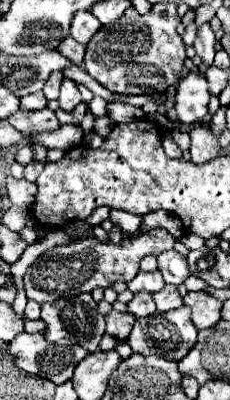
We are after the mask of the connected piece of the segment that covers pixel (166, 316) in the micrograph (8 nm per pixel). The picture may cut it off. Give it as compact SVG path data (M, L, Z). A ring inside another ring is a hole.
M182 305L178 309L172 309L172 311L166 311L166 313L158 313L158 315L148 317L148 319L138 319L134 323L134 329L132 329L132 335L130 335L128 343L130 343L130 347L136 353L142 353L142 355L158 355L158 357L164 357L168 361L180 361L194 347L196 333L198 331L192 325L188 307Z

